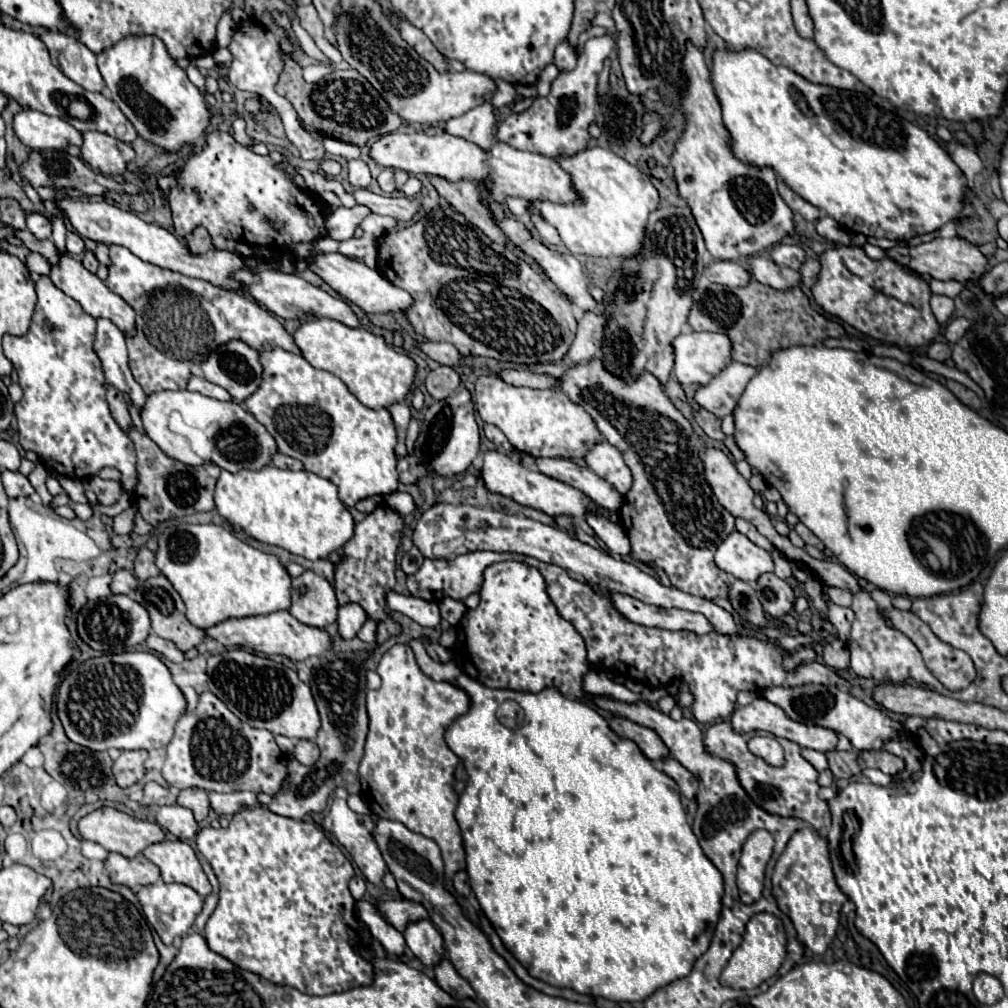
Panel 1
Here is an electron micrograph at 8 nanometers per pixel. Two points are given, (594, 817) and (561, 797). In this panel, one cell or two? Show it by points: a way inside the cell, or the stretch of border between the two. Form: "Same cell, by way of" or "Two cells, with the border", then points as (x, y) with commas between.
Same cell, by way of (591, 818)

